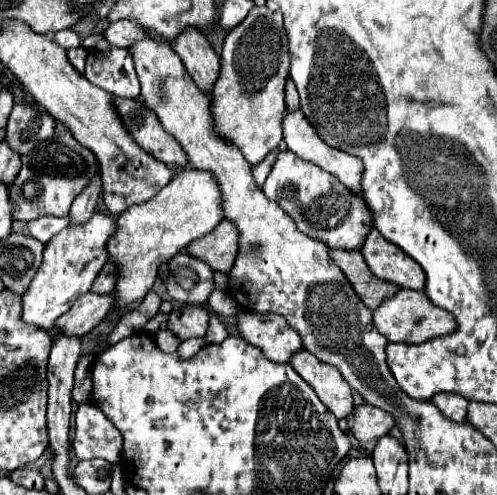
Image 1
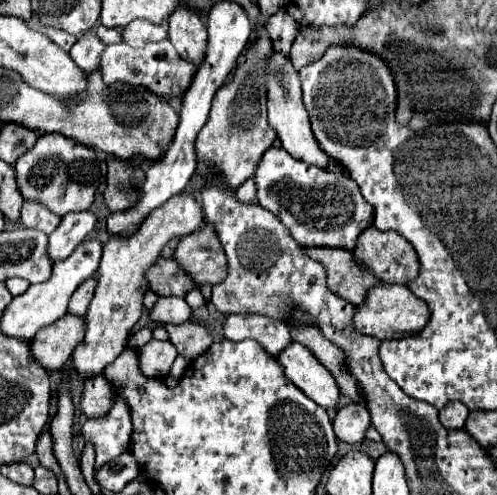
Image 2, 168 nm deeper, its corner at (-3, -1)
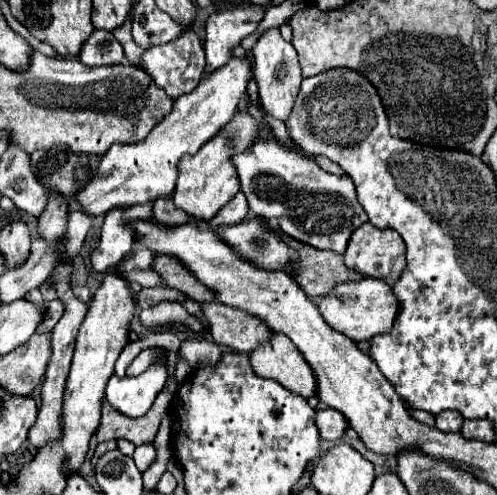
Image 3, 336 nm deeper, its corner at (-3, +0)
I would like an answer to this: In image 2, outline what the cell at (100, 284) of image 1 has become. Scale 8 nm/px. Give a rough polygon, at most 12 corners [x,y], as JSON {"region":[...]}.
{"region":[[97,279],[83,281],[71,295],[67,313],[83,317]]}

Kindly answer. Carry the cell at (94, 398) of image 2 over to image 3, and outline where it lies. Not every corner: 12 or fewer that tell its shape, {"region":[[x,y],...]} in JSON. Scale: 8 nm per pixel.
{"region":[[159,392],[151,410],[127,418],[103,400],[97,442],[125,438],[151,444],[173,394]]}

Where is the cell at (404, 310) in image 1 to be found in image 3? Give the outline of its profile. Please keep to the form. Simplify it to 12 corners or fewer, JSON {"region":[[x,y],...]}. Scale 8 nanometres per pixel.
{"region":[[363,278],[335,286],[319,312],[355,342],[391,332],[393,288]]}

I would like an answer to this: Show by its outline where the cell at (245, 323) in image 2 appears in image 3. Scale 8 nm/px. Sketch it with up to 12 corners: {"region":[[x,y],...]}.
{"region":[[221,302],[203,304],[213,340],[253,352],[273,336],[263,320]]}

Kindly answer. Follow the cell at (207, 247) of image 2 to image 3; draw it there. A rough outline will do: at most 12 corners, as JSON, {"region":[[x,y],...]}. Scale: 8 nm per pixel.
{"region":[[157,254],[155,270],[167,286],[197,302],[215,300],[177,258]]}

